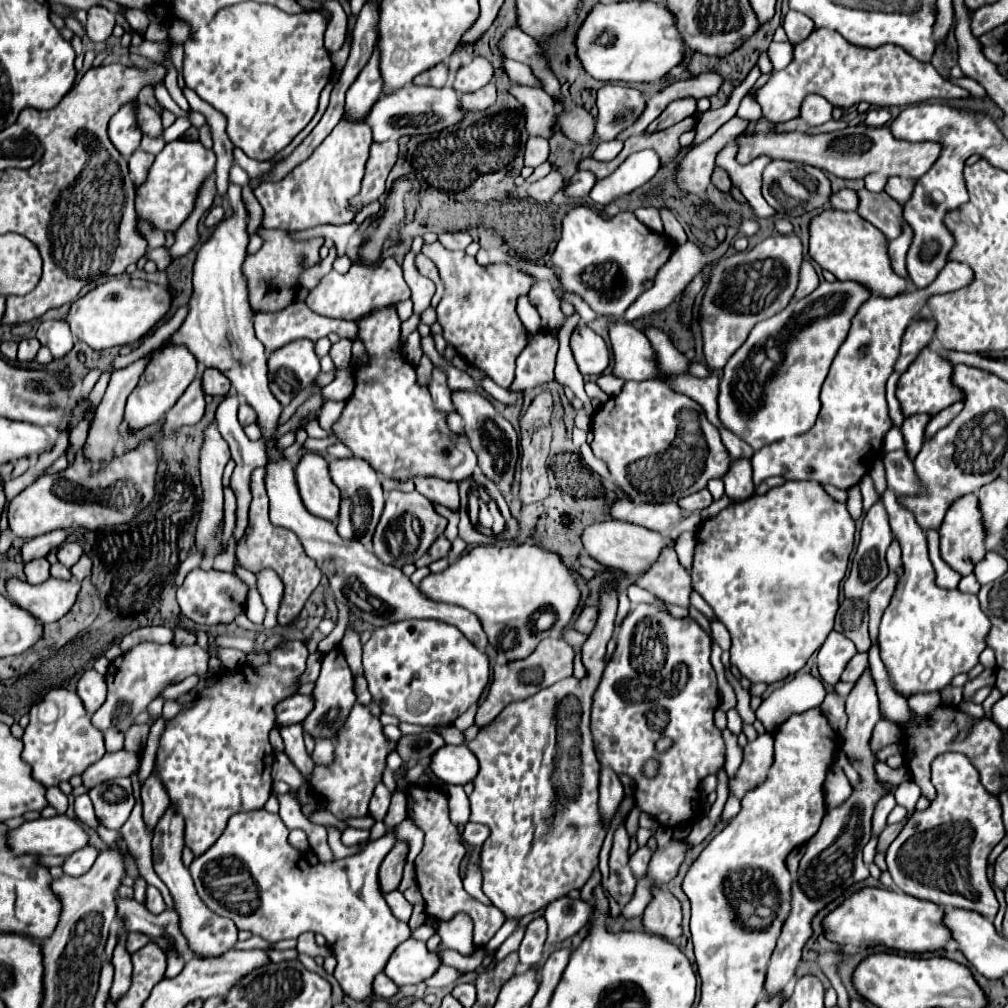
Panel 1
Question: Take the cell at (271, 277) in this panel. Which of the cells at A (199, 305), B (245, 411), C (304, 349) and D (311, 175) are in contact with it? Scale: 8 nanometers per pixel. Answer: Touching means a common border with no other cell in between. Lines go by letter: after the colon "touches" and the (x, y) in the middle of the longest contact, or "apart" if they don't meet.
A: touches (247, 285)
B: apart
C: apart
D: touches (275, 228)

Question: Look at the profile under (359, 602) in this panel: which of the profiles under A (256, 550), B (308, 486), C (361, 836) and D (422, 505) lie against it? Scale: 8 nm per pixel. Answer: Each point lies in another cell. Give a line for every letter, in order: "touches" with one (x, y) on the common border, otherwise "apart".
A: touches (287, 528)
B: touches (304, 504)
C: apart
D: touches (384, 562)

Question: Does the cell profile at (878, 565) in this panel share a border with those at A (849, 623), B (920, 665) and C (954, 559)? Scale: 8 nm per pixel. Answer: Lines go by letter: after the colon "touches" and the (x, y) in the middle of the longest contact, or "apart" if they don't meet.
A: touches (855, 598)
B: touches (887, 517)
C: apart

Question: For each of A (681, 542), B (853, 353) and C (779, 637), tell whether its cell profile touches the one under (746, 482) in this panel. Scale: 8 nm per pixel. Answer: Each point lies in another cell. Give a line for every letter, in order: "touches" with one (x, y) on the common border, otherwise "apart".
A: apart
B: touches (751, 473)
C: touches (743, 500)

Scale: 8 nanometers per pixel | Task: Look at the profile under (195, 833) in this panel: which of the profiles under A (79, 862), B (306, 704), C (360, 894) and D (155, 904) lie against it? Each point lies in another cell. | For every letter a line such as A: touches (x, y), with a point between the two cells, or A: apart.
A: apart
B: touches (278, 703)
C: touches (225, 827)
D: apart

